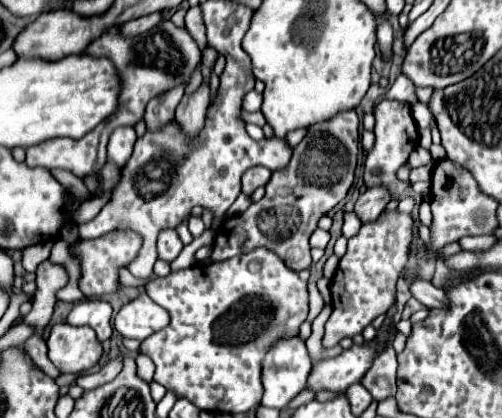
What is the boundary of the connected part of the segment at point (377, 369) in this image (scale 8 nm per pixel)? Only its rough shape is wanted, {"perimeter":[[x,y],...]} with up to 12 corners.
{"perimeter":[[385,313],[377,329],[379,351],[361,377],[375,401],[397,393],[397,353],[393,349],[393,315]]}

